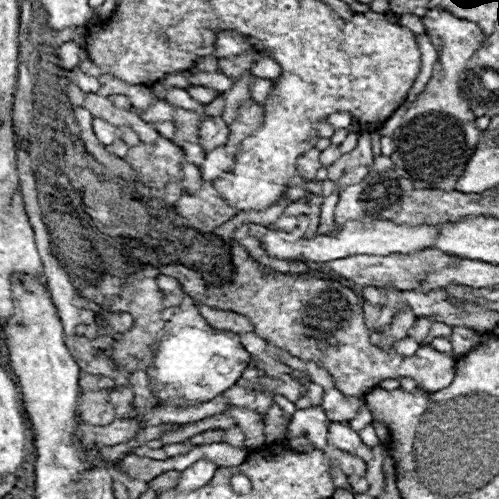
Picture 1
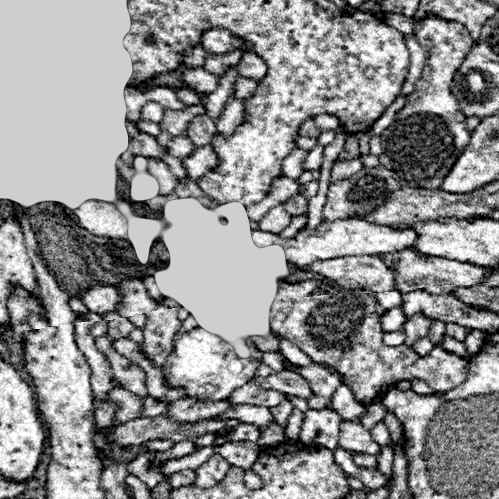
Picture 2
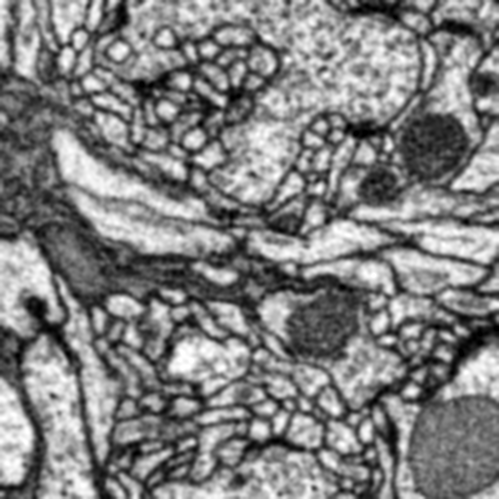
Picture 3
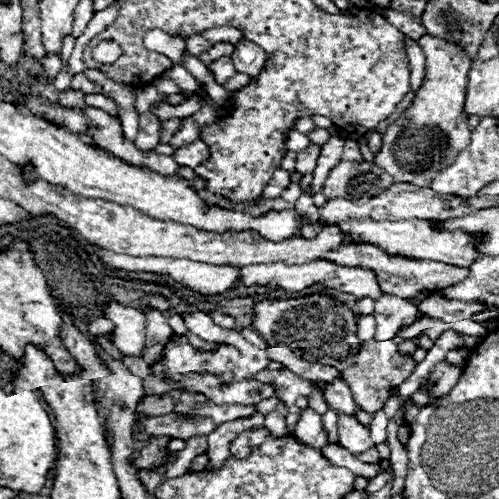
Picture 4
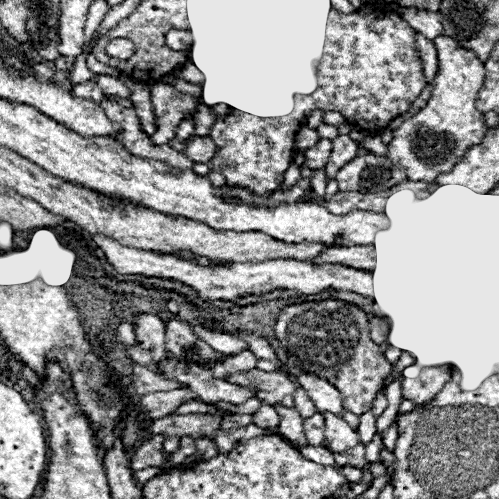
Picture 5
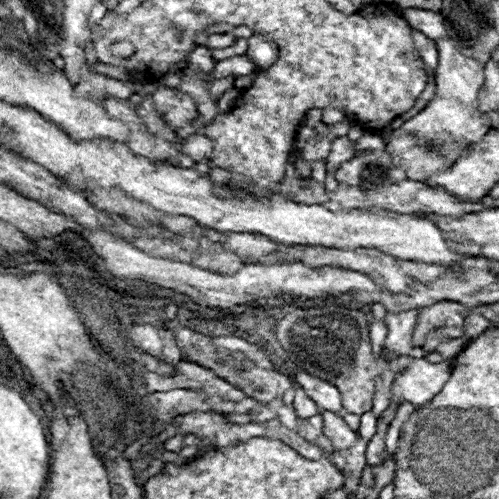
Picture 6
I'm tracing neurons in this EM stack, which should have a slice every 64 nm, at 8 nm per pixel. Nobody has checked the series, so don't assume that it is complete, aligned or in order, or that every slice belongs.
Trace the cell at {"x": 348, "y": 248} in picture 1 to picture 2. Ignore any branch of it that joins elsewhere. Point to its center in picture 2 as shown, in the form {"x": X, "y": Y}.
{"x": 347, "y": 238}

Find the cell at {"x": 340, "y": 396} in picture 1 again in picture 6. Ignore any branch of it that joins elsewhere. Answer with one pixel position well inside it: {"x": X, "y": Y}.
{"x": 328, "y": 398}

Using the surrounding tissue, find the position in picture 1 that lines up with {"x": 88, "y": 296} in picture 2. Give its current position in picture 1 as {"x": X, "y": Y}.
{"x": 100, "y": 295}

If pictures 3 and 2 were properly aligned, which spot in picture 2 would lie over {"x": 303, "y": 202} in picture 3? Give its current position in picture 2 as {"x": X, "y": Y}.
{"x": 291, "y": 203}

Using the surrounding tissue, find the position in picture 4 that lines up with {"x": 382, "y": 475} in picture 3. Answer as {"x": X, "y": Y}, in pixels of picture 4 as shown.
{"x": 395, "y": 473}

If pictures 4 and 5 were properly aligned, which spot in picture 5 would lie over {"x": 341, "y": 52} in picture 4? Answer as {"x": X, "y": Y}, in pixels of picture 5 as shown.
{"x": 354, "y": 50}

